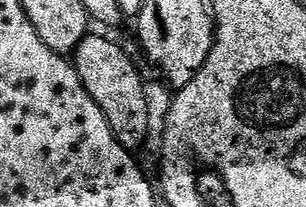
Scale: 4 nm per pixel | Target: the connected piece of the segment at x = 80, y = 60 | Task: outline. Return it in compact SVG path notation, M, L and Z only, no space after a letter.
M89 34L76 47L74 67L86 94L90 94L102 114L106 114L106 122L110 122L110 130L116 135L120 145L129 150L142 147L152 128L152 108L148 105L144 80L140 77L135 62L128 57L127 50L104 36Z

